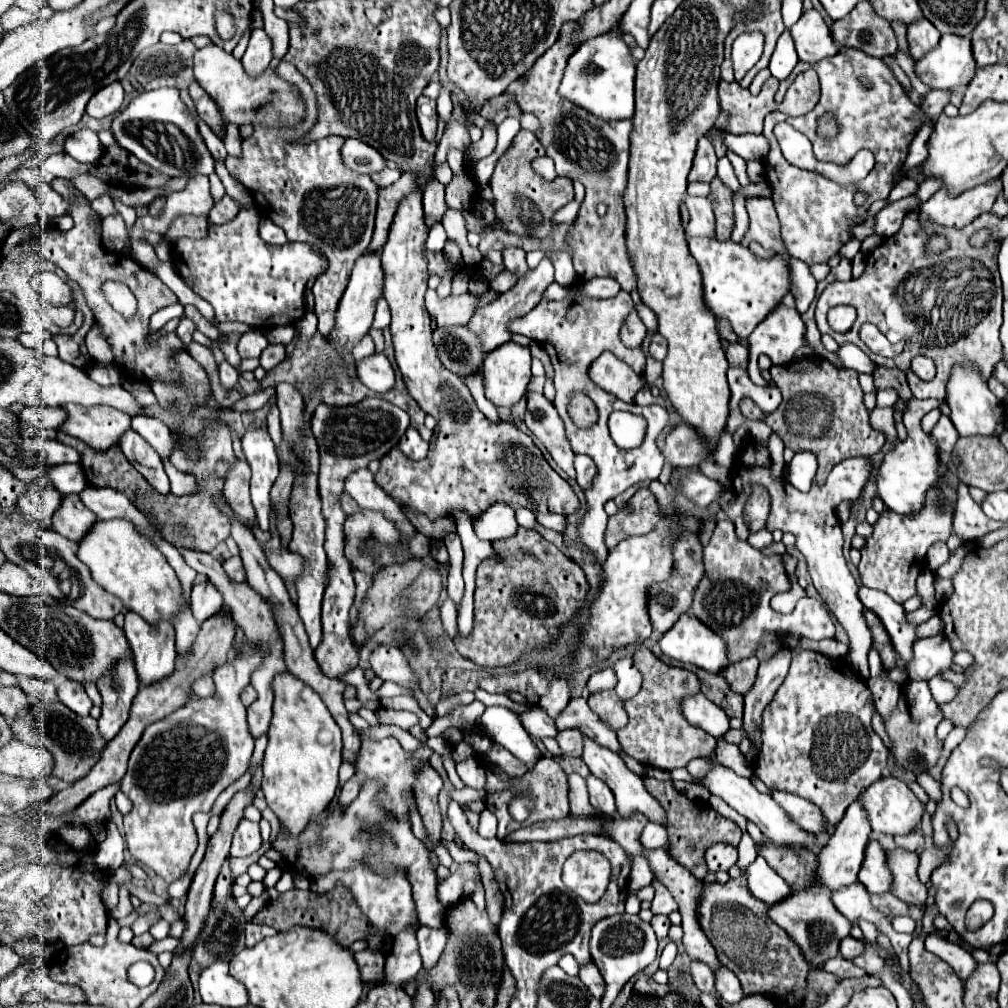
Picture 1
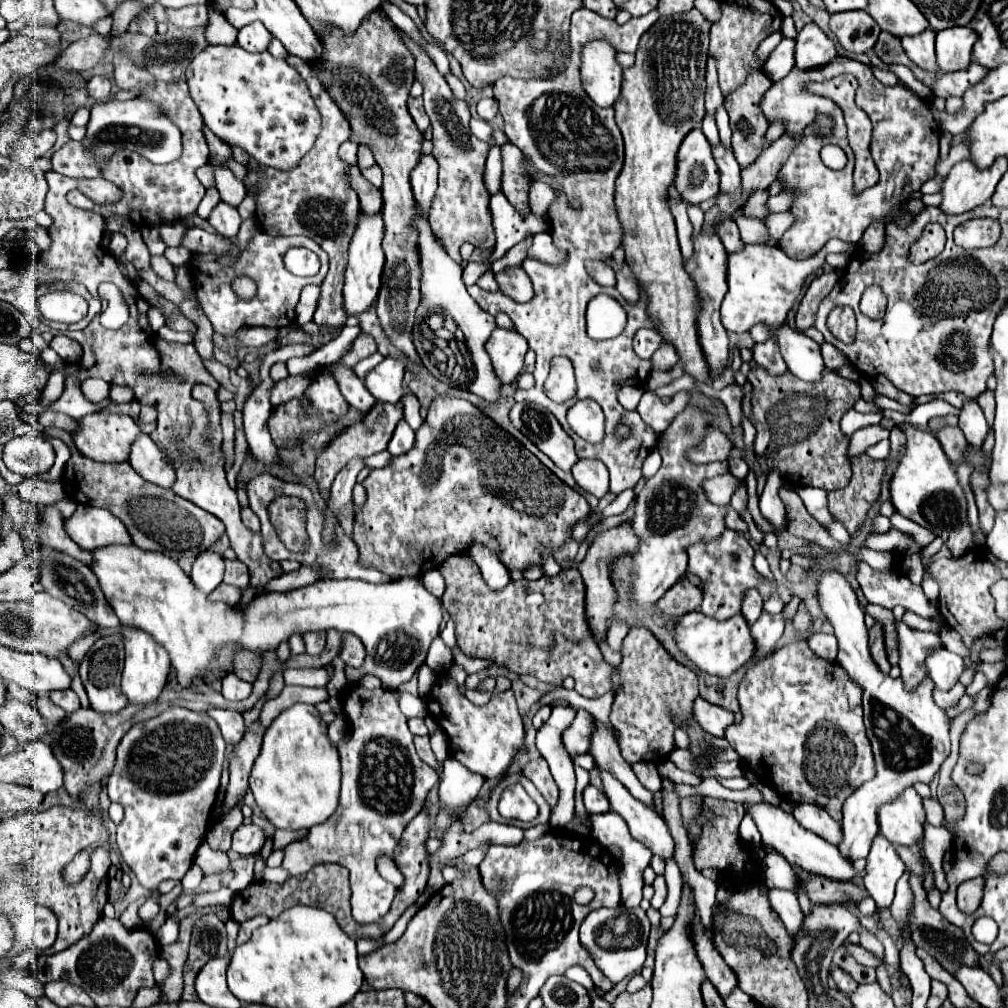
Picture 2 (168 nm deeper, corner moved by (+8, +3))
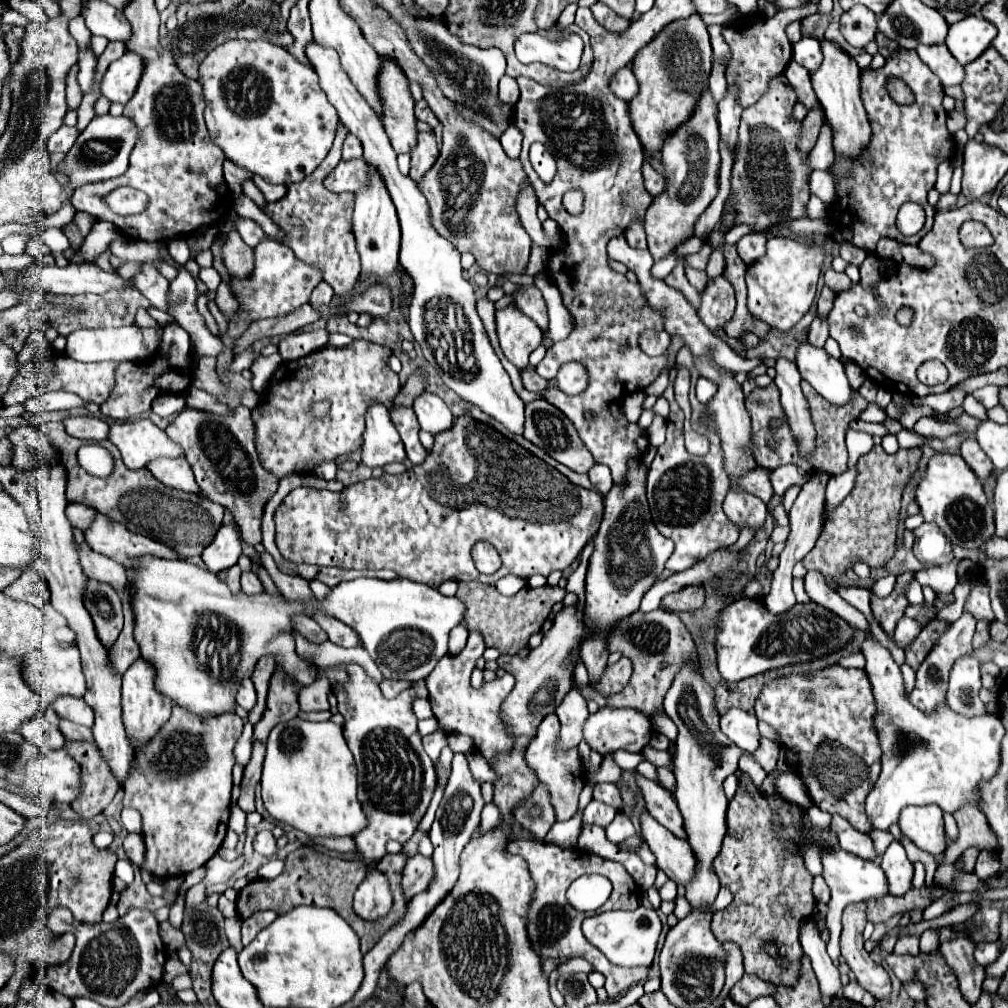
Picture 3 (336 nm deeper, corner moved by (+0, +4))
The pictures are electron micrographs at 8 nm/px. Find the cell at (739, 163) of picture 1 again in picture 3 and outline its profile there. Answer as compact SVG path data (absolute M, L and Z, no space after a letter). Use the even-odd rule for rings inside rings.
M808 3L800 9L778 11L774 17L766 17L764 13L752 13L752 15L744 15L738 23L724 29L724 39L726 39L728 47L732 49L732 59L726 69L726 81L730 87L738 89L738 103L742 107L756 103L758 97L766 91L770 77L782 73L786 69L786 65L790 63L792 43L786 37L786 27L792 21L802 19L804 15L816 13L816 9L818 9L816 5Z

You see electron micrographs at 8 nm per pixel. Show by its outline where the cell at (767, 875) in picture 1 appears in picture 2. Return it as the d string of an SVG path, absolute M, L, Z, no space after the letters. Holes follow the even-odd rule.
M772 888L768 896L770 896L772 908L784 920L786 930L792 934L792 938L796 938L798 932L802 930L802 920L804 920L804 914L802 914L802 910L798 906L796 896L792 892L788 892L788 890L776 890L776 888Z

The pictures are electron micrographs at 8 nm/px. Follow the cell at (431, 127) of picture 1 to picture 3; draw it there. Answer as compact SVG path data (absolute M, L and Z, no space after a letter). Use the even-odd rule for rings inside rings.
M424 99L416 103L414 111L416 111L416 119L420 119L420 121L428 123L430 127L436 127L436 125L438 125L438 119L436 119L436 115L430 111L430 107L428 107L428 103L426 103Z

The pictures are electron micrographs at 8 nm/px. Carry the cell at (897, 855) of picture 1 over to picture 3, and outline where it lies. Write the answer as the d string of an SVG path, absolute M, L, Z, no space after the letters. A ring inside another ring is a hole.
M938 927L940 935L940 955L946 959L948 967L954 971L960 991L968 1003L976 1003L982 993L982 981L984 981L984 967L976 963L974 959L974 941L950 927Z

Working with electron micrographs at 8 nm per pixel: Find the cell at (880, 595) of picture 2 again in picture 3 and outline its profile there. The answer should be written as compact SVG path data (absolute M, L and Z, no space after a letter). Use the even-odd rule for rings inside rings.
M916 579L906 585L906 599L908 599L910 603L924 603L922 587L920 587L920 583L918 583Z

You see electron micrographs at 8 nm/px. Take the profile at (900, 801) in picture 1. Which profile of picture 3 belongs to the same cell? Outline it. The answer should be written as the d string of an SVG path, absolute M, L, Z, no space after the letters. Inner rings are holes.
M936 805L904 807L900 813L900 831L922 851L940 855L946 849L942 809Z

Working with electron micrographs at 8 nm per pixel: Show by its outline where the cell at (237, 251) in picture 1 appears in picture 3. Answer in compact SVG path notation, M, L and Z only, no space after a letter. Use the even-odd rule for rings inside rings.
M266 237L254 249L254 269L248 277L232 277L232 291L240 303L234 319L242 321L260 321L268 317L288 315L300 305L308 303L312 289L322 281L322 269L308 265L294 255L294 251L272 237Z

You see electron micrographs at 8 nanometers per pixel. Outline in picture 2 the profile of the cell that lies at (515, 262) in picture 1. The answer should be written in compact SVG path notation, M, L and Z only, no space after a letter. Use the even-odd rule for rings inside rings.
M506 268L504 272L496 274L496 282L500 286L500 292L510 296L514 302L524 304L534 298L532 282L522 268Z

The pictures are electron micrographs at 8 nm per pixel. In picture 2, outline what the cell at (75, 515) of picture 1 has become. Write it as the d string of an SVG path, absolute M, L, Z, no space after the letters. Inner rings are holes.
M78 504L72 518L66 520L68 536L84 550L96 550L114 544L132 544L124 524L106 512L106 508L90 508Z

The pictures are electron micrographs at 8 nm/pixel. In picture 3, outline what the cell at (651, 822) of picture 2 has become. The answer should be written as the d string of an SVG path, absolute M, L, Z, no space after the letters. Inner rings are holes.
M648 811L640 813L642 839L648 843L650 851L656 857L656 865L676 883L684 885L694 875L694 853L686 839L678 839L670 835L666 827L662 827Z

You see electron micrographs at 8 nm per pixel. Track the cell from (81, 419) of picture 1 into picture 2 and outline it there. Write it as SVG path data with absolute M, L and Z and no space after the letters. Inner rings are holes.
M94 412L86 414L82 420L78 420L78 430L72 434L78 450L98 462L126 462L130 454L130 444L142 434L142 428L138 422L134 422L128 414L118 412Z

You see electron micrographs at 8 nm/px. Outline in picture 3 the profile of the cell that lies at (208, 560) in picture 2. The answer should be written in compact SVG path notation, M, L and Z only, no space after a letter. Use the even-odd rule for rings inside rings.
M222 525L216 539L202 551L202 561L206 563L210 573L220 573L236 565L238 557L242 555L238 529L230 525Z

